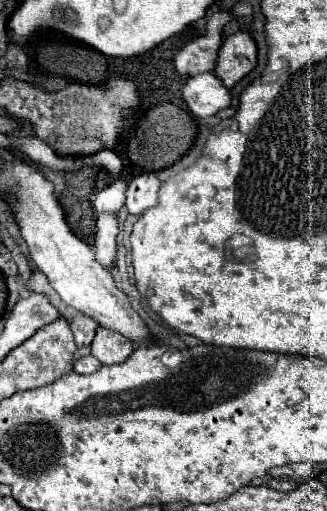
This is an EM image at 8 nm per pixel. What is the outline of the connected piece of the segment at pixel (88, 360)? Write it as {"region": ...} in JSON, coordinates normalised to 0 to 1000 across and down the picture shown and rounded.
{"region":[[[263,695],[263,699],[245,699],[245,703],[226,706],[226,726],[232,730],[287,730],[306,718],[312,718],[312,710],[281,695]]]}

